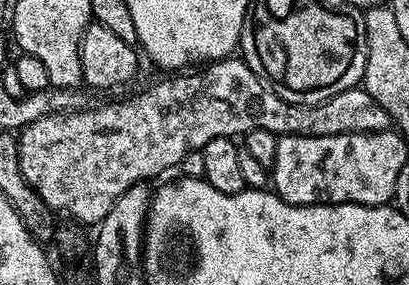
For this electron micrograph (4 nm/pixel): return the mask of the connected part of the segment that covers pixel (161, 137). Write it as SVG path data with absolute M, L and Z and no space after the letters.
M243 58L220 59L217 63L207 64L201 71L204 71L201 75L180 73L175 77L164 77L168 79L142 95L124 99L121 103L104 103L101 107L72 111L69 115L44 115L19 132L18 161L22 165L22 175L53 213L65 211L72 218L69 220L77 224L98 225L106 213L110 213L114 201L126 193L126 189L135 183L152 181L155 175L171 167L172 170L179 168L186 153L203 151L205 145L214 141L214 137L243 137L254 129L266 129L277 137L334 137L350 133L373 135L376 131L387 131L392 127L392 119L386 109L382 109L382 105L378 105L378 101L374 101L374 97L370 97L370 93L360 85L334 93L334 97L321 103L291 103L278 97L278 93L274 93L272 87L256 76Z

